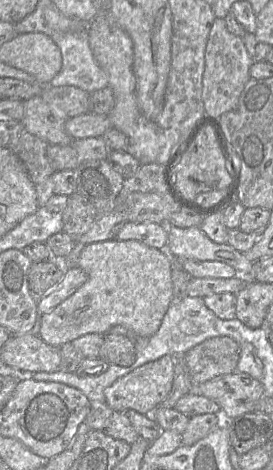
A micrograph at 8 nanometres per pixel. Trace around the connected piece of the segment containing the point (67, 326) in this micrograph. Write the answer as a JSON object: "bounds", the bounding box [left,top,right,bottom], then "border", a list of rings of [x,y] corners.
{"bounds":[39,240,174,347],"border":[[[136,240],[95,242],[79,247],[77,266],[86,273],[87,280],[51,312],[40,317],[39,337],[45,343],[61,347],[86,334],[105,335],[117,325],[126,327],[140,337],[150,337],[158,331],[173,296],[171,272],[174,260],[166,250],[159,250]]]}

